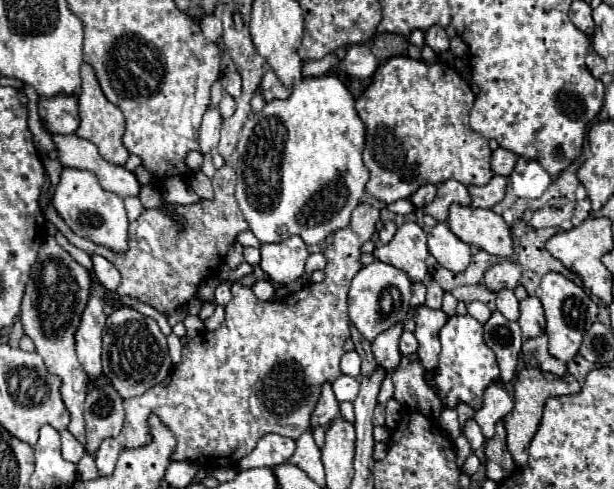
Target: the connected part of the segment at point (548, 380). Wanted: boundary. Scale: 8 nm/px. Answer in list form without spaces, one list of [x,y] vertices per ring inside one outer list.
[[[532,366],[518,372],[516,382],[514,382],[514,410],[504,418],[506,432],[508,432],[508,450],[510,450],[516,466],[526,466],[526,462],[528,462],[528,446],[540,426],[546,400],[552,396],[578,394],[578,392],[580,392],[580,384],[572,374],[556,376],[552,372],[544,372],[544,370],[532,368]]]

